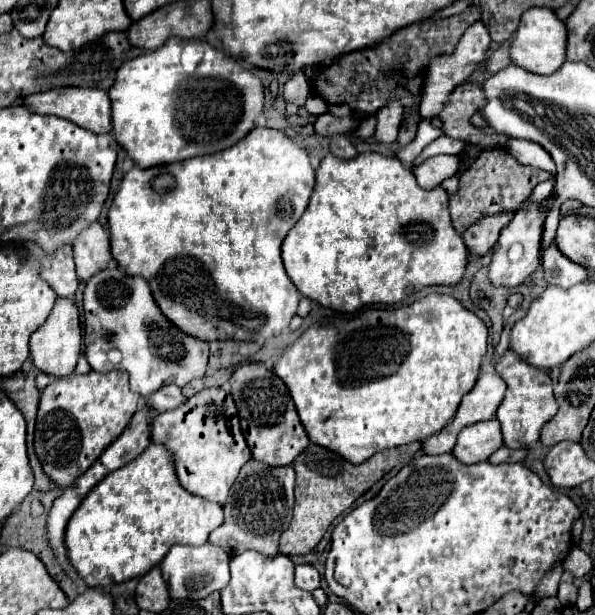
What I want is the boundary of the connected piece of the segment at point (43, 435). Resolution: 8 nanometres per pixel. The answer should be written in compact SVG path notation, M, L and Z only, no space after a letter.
M125 371L69 375L49 383L39 401L35 453L45 475L61 489L71 487L97 457L123 433L139 407L141 395L129 389L129 375Z

